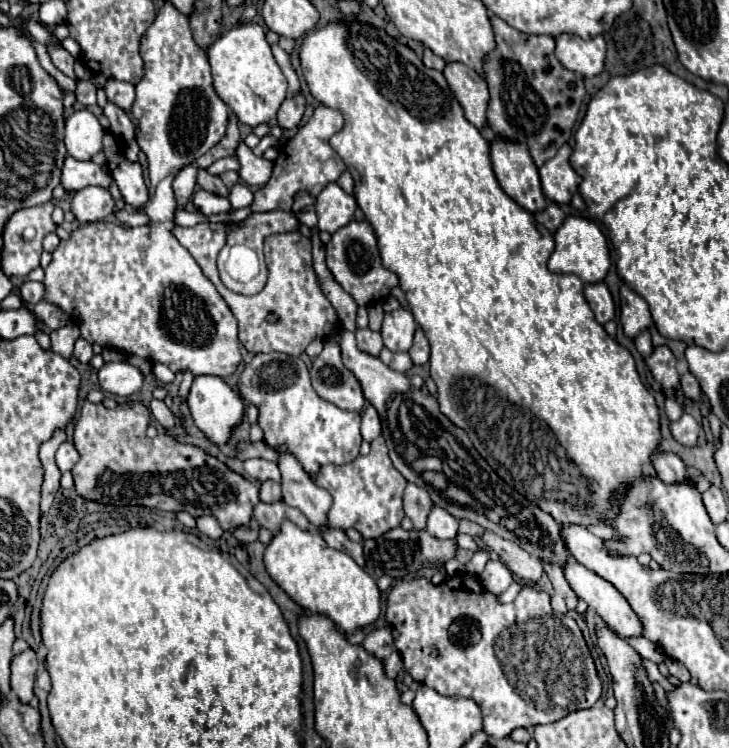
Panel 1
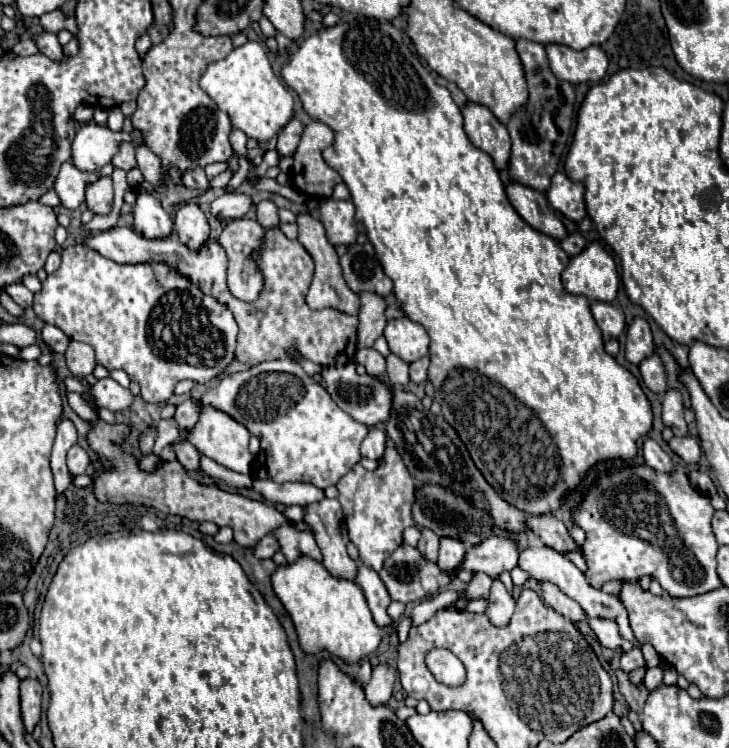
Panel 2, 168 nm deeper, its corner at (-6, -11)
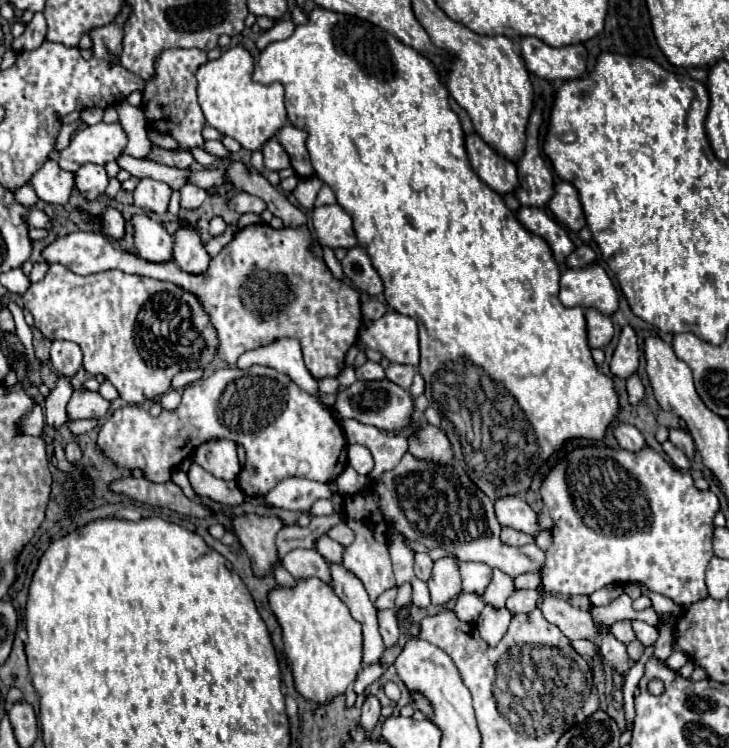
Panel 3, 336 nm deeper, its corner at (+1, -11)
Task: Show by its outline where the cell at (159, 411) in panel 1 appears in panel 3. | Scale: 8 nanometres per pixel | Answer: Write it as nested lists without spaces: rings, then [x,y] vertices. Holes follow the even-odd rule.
[[[191,463],[187,477],[189,477],[189,483],[195,489],[195,493],[209,497],[211,501],[217,501],[217,503],[223,503],[223,505],[239,505],[245,499],[237,481],[217,479],[213,475],[209,475],[197,463]]]

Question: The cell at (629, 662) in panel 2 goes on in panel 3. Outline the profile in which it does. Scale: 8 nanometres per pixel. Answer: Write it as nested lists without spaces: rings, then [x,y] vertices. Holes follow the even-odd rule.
[[[619,621],[611,627],[611,633],[615,635],[617,641],[621,641],[623,645],[629,645],[631,641],[635,641],[635,633],[631,627],[631,621]]]

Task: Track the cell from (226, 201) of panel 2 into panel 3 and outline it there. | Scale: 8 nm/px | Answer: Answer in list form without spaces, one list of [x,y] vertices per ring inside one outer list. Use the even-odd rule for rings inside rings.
[[[245,191],[235,193],[235,195],[227,201],[227,205],[229,205],[233,211],[239,211],[241,215],[243,215],[243,213],[263,213],[265,207],[267,207],[259,197],[249,195],[249,193],[245,193]]]

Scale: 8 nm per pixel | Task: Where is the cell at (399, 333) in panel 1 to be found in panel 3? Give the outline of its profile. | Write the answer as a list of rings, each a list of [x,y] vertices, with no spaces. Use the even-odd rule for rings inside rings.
[[[397,311],[385,313],[361,333],[361,339],[367,347],[377,349],[391,363],[405,363],[413,367],[419,365],[417,323],[407,315]]]

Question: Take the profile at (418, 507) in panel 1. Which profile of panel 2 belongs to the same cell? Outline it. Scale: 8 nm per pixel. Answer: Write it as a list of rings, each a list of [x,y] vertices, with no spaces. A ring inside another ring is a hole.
[[[422,529],[422,537],[420,537],[420,543],[418,543],[418,551],[422,553],[422,557],[436,563],[438,547],[440,547],[440,539],[436,535],[432,535],[432,531]]]

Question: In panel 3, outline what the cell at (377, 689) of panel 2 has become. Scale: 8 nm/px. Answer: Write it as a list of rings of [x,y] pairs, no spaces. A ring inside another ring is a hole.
[[[367,695],[363,705],[361,705],[361,723],[365,727],[365,731],[371,731],[381,715],[381,703],[375,695]]]

